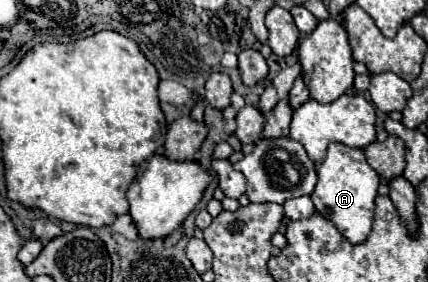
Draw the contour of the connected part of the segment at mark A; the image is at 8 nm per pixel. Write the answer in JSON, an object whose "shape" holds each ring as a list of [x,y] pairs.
{"shape":[[[333,142],[327,148],[327,158],[317,166],[317,186],[311,194],[315,210],[333,220],[339,232],[353,244],[363,242],[373,224],[375,212],[375,196],[379,186],[379,174],[371,170],[363,150],[355,150],[351,146],[343,146],[341,142]]]}

